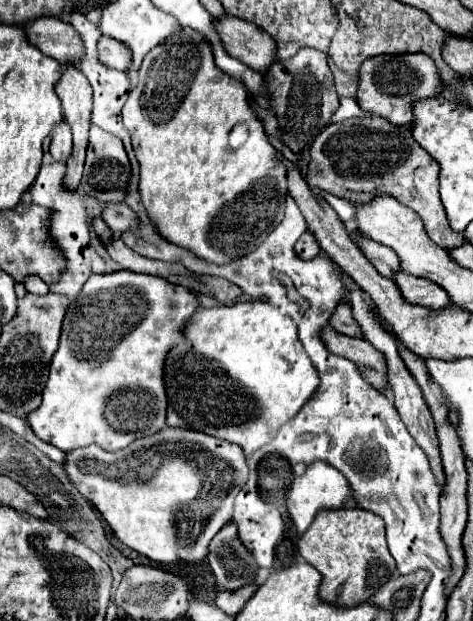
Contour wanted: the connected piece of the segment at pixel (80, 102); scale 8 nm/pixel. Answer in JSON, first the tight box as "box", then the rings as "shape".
{"box":[55,67,93,189],"shape":[[[65,67],[63,75],[55,87],[65,121],[69,123],[73,131],[73,155],[69,157],[67,163],[67,175],[65,175],[65,185],[69,189],[77,187],[81,181],[83,173],[83,163],[85,163],[85,151],[89,143],[89,127],[91,127],[91,111],[93,111],[93,93],[89,87],[89,81],[85,75],[79,71],[79,67]]]}

